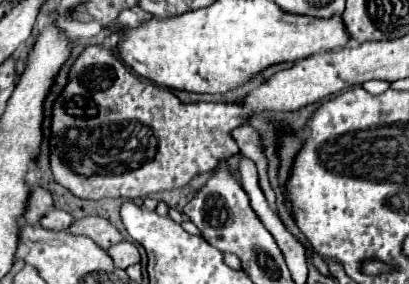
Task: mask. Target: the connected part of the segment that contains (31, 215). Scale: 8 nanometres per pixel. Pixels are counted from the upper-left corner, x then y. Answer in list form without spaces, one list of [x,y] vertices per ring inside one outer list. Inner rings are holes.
[[[36,185],[36,187],[32,187],[32,197],[30,197],[30,203],[28,203],[28,211],[26,211],[26,215],[24,215],[24,221],[26,221],[26,223],[40,221],[40,217],[42,217],[44,213],[48,213],[50,209],[54,209],[52,193],[46,191],[44,187]]]

